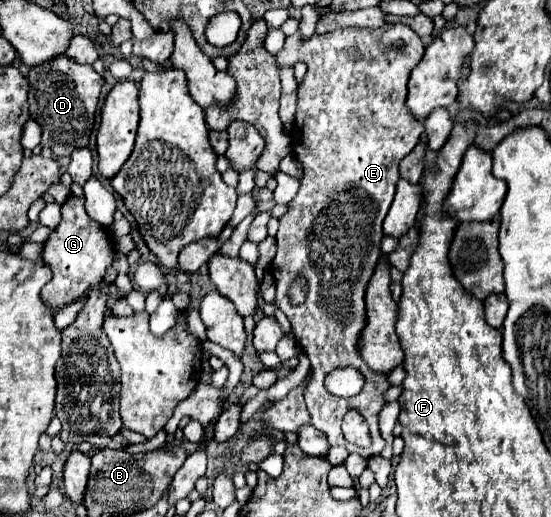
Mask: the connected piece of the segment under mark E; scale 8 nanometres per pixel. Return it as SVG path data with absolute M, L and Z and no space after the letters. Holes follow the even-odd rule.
M398 24L398 28L386 26L380 30L356 26L338 28L326 34L314 34L308 40L304 40L298 30L296 34L286 38L284 48L276 54L278 70L294 66L296 62L304 62L308 66L306 80L298 88L296 122L290 134L292 152L302 162L304 176L296 198L290 202L290 210L280 218L280 230L276 234L278 252L272 260L272 274L276 278L278 290L276 302L278 308L288 316L298 344L302 346L304 354L310 358L312 364L312 382L308 384L304 394L312 426L326 434L330 446L344 446L348 452L356 452L364 458L380 454L386 446L386 440L382 438L378 428L378 416L386 404L384 394L390 388L390 382L388 374L374 372L366 366L356 346L366 326L366 288L382 254L382 220L392 204L396 182L400 180L398 166L400 160L414 150L424 130L422 122L412 120L410 110L406 108L406 82L412 68L422 60L422 56L424 42L412 28L406 28L404 24ZM298 278L304 278L308 286L304 306L294 306L288 298L288 290ZM336 366L356 366L364 374L366 386L358 396L338 398L326 390L324 378ZM348 408L360 410L360 414L370 422L370 448L358 448L344 440L340 426Z

